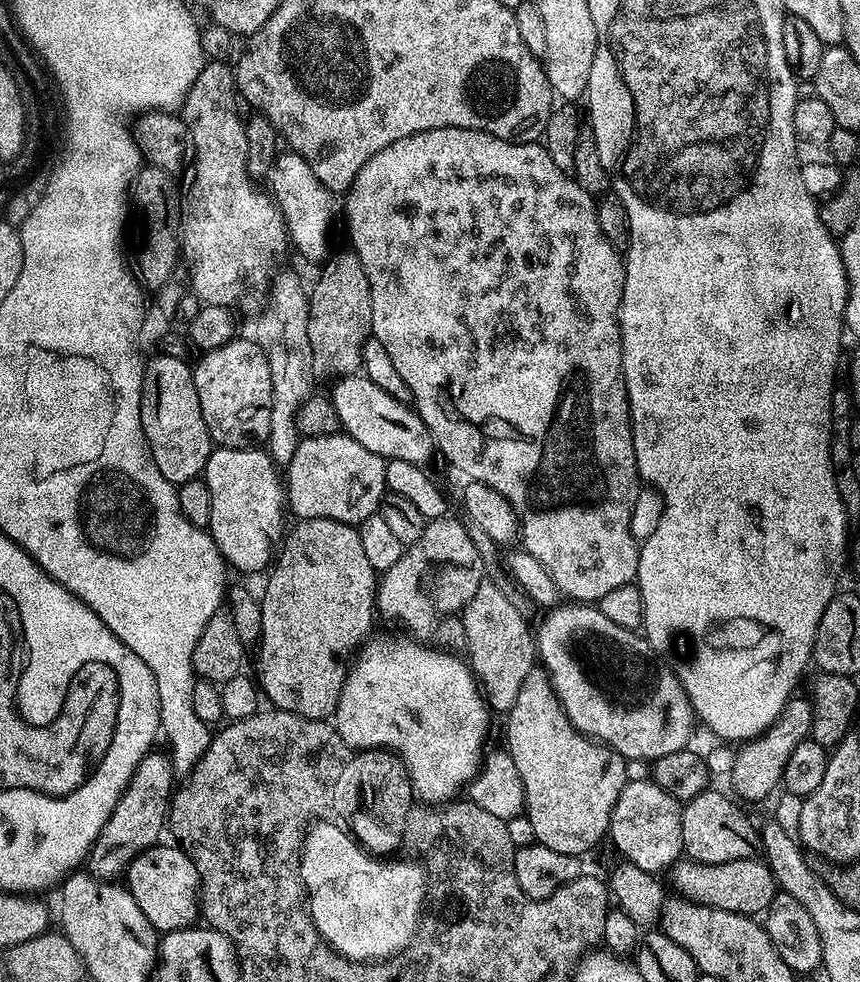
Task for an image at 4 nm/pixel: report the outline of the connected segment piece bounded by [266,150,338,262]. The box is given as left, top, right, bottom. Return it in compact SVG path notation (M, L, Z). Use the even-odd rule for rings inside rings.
M291 150L277 151L272 169L268 171L266 184L284 215L284 224L288 227L291 243L295 248L297 246L306 259L323 261L328 231L332 228L332 215L335 212L337 215L338 212L337 197L329 188L322 186L322 182L318 182L318 174L310 170L306 158Z

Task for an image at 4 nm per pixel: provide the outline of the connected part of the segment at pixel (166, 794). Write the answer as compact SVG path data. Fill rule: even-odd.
M149 750L134 770L126 790L114 806L110 818L104 821L96 843L87 857L86 868L99 880L115 881L128 871L128 864L146 848L157 847L160 831L165 831L168 805L174 791L172 757Z

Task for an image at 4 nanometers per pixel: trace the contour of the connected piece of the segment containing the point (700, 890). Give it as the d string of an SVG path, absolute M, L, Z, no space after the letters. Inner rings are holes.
M684 858L675 865L675 872L676 886L681 895L709 904L712 908L740 912L743 916L753 918L767 913L778 891L774 874L760 858L735 860L725 864L700 864L696 860Z

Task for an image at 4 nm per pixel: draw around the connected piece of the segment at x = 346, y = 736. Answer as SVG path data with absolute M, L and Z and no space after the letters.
M373 639L363 645L342 686L334 713L334 725L349 749L391 750L397 753L408 768L413 793L419 799L421 796L424 800L448 802L459 793L456 791L460 787L461 791L471 781L481 765L480 750L488 730L490 709L471 667L463 659L460 661L451 651L427 648L424 645L427 643L407 639Z

